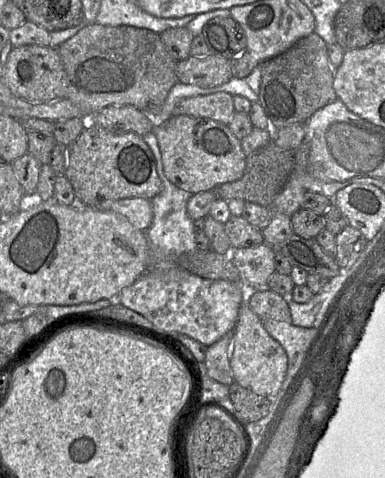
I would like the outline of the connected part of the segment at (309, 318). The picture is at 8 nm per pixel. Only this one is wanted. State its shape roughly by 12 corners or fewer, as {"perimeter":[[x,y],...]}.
{"perimeter":[[366,255],[340,268],[307,303],[284,298],[291,324],[317,329],[332,298]]}

